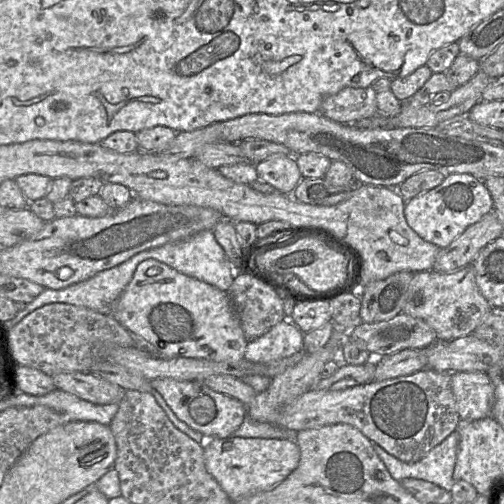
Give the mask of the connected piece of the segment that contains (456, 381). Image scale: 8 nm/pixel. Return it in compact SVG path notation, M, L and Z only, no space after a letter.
M453 372L451 388L462 420L475 421L491 416L495 387L485 372Z

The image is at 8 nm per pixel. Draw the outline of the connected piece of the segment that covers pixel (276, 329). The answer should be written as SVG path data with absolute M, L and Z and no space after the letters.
M291 316L270 328L264 335L248 343L245 359L256 363L278 361L303 349L304 333L294 324Z

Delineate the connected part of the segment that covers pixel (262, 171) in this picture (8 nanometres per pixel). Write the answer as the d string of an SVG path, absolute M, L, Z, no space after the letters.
M275 154L255 164L255 168L259 180L286 195L291 195L303 178L293 154Z

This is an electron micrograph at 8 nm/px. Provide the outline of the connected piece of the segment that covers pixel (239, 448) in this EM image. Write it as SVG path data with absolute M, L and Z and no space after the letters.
M213 438L204 447L204 460L207 471L233 500L266 491L286 479L299 464L300 449L294 439Z

